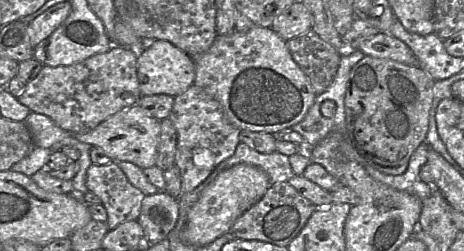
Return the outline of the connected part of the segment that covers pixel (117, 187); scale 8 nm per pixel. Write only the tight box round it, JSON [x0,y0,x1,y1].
[86,162,145,230]

